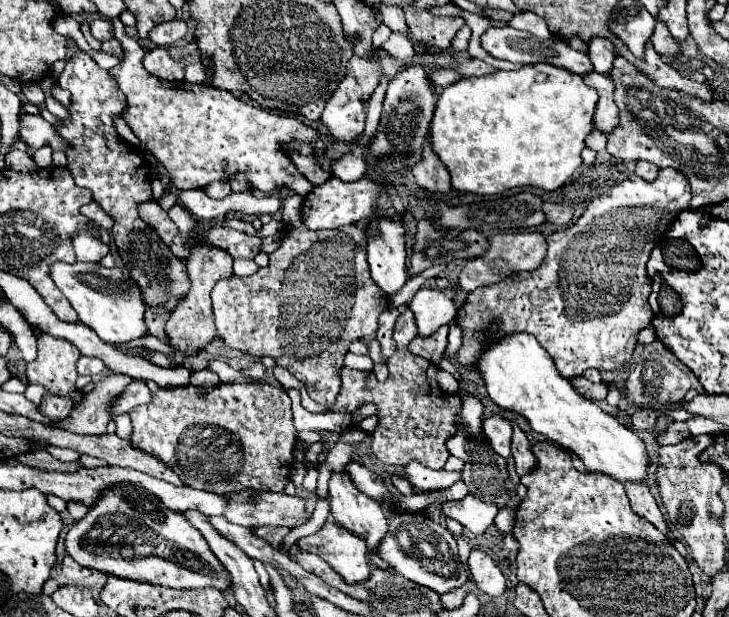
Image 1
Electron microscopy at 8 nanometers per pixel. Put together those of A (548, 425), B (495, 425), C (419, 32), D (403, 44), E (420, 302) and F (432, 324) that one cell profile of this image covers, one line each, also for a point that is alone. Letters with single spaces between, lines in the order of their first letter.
A
B
C
D
E F

